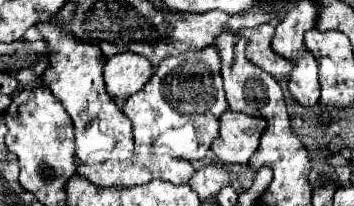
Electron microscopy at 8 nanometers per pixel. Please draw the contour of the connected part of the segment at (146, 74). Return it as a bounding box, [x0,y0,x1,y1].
[103,51,153,99]

